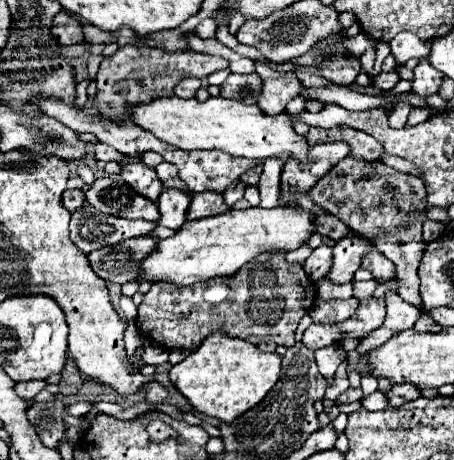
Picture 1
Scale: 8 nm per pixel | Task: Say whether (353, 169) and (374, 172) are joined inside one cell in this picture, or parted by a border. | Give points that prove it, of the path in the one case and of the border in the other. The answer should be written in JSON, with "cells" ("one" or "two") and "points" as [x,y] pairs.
{"cells":"one","points":[[363,173]]}

